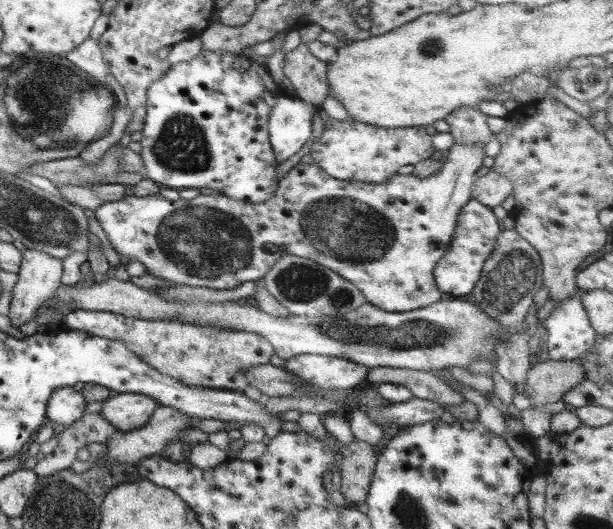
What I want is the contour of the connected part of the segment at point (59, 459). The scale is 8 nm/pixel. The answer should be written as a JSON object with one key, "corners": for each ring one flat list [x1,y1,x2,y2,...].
{"corners":[[84,413,79,420,56,435,58,438,56,448,42,460,37,460,31,472,38,478,69,469,71,462,76,459,79,448,90,443,104,444,116,431,117,429,104,421,100,414]]}

